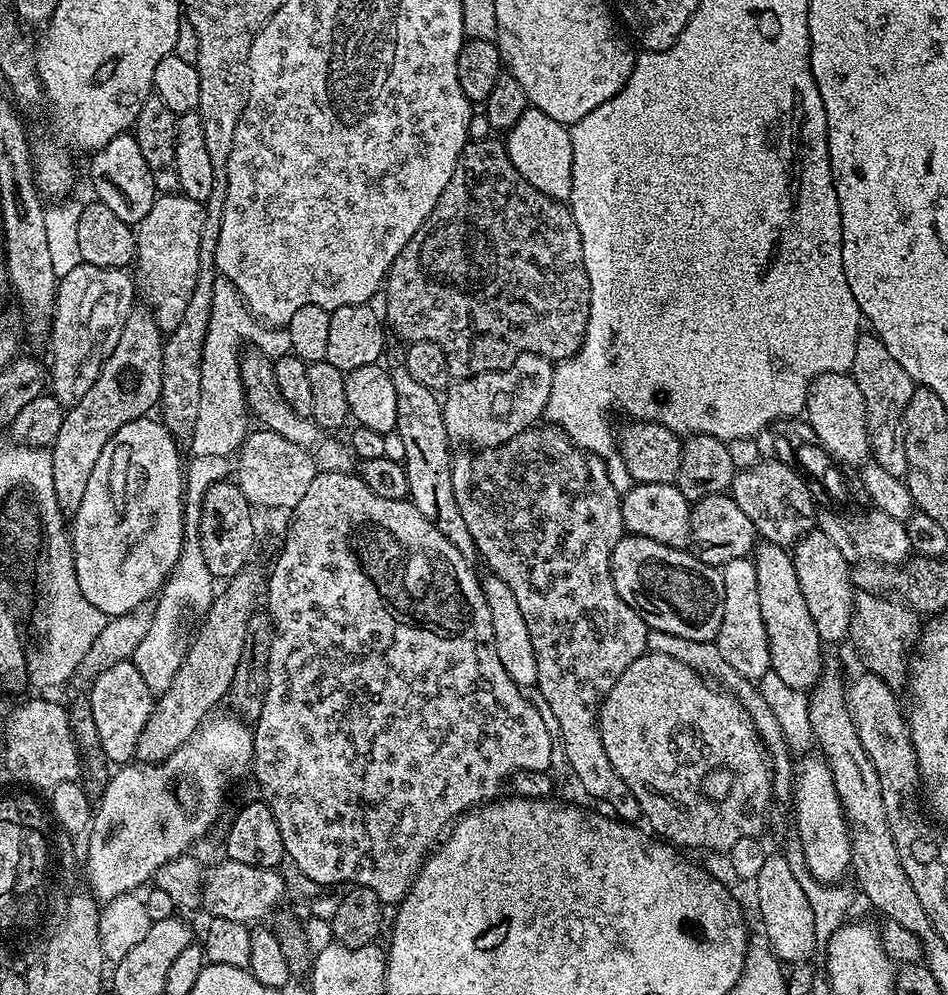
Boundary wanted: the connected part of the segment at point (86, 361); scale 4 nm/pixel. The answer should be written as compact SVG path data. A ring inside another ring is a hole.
M80 263L58 280L56 285L56 309L52 315L52 368L50 364L50 392L58 398L58 402L65 410L72 408L86 395L86 390L93 386L98 378L103 364L114 348L118 345L122 328L126 318L130 314L135 296L138 296L138 288L128 277L129 273L123 268L103 268L102 266L90 266Z

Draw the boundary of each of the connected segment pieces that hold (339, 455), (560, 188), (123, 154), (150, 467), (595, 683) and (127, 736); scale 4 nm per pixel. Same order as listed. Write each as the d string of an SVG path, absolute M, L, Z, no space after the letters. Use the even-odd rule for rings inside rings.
M248 350L240 357L240 376L242 390L245 392L245 402L253 421L256 420L261 429L286 438L286 442L294 442L314 461L320 472L352 472L358 461L352 455L352 449L347 443L335 440L331 431L319 428L311 418L305 418L286 402L286 394L278 386L278 374L274 374L275 359L264 356L257 350Z
M530 106L522 118L518 118L518 122L508 129L506 147L510 162L514 162L514 170L518 170L518 174L522 174L522 178L526 178L534 190L542 190L542 194L561 202L571 197L574 150L571 131L565 125L554 122L554 118Z
M131 131L118 134L106 142L98 151L91 153L92 165L88 168L88 176L92 179L92 192L99 203L106 207L122 222L137 225L150 214L150 206L154 206L157 198L154 186L154 174L150 166L146 166L146 157L138 146L135 135Z
M143 418L132 422L127 422L109 441L106 442L105 449L98 457L98 462L91 471L90 482L87 483L86 494L83 495L82 504L78 507L75 515L70 520L70 535L72 537L72 557L76 563L76 577L78 586L86 598L86 602L98 606L102 614L106 617L122 616L130 614L130 610L142 607L149 603L161 591L167 582L168 576L175 568L179 555L184 548L186 531L184 531L184 468L180 465L180 452L178 441L159 419Z
M547 422L519 432L514 438L510 438L493 448L481 448L468 452L462 453L461 456L460 453L453 455L452 458L454 498L458 498L458 510L462 510L462 519L466 522L466 530L470 530L470 534L474 538L479 559L481 561L484 559L488 563L487 571L501 579L510 588L515 601L518 602L523 621L526 622L526 627L530 632L530 641L534 642L534 662L538 662L536 688L538 693L540 692L541 698L544 699L545 705L543 704L543 707L558 733L559 751L560 748L564 751L564 760L568 763L569 770L576 775L577 782L584 787L586 795L593 796L594 799L601 800L604 804L609 804L612 807L610 809L611 815L615 819L625 822L639 821L641 815L638 798L634 798L634 794L630 794L630 786L626 786L626 782L622 782L622 778L618 778L618 774L610 766L610 758L606 758L606 746L602 746L598 723L600 707L608 691L616 685L618 678L622 678L622 674L630 666L630 662L634 662L639 656L644 655L649 647L650 629L648 625L644 623L644 619L635 610L626 606L626 602L622 602L622 598L618 598L618 590L614 590L614 578L610 570L610 558L614 554L614 546L618 546L618 542L626 535L626 529L622 522L622 506L620 505L622 494L618 490L614 490L614 485L610 483L610 478L606 475L606 466L597 456L579 448L563 430Z
M131 662L112 665L108 670L102 670L87 690L89 692L86 692L86 698L90 702L90 710L94 714L94 726L98 726L100 748L104 752L104 757L108 759L109 765L127 766L133 763L136 760L138 738L142 738L142 730L146 730L146 726L150 722L152 712L156 708L157 697L152 694L149 686L146 686L145 679Z

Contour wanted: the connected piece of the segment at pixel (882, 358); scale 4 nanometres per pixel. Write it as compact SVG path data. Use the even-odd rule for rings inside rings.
M862 334L854 350L854 362L850 369L862 398L866 398L866 426L868 427L868 447L871 459L882 470L901 478L907 477L906 434L904 433L904 415L914 391L914 381L902 366L894 359L890 350L875 334Z

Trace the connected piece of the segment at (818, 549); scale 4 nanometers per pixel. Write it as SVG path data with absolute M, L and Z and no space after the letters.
M819 530L805 532L794 545L792 552L794 570L798 572L798 586L802 588L802 598L806 598L806 606L810 609L810 618L814 618L814 626L818 626L821 641L845 639L852 625L852 609L854 607L854 587L850 565L842 558L842 550L826 538Z

